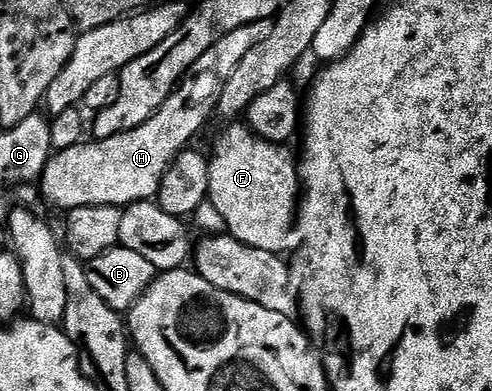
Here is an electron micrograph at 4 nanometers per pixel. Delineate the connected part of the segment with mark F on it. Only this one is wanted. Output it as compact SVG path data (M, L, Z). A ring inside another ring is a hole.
M233 122L221 132L213 144L213 154L208 157L210 166L210 190L208 200L219 210L225 223L225 232L252 248L280 253L281 244L295 236L295 217L299 207L301 169L292 147L272 144L257 136L244 122Z

